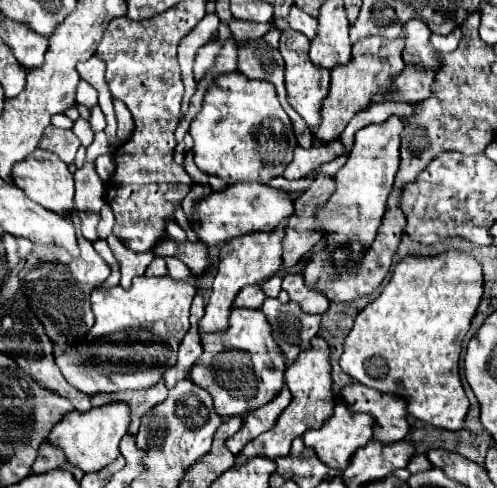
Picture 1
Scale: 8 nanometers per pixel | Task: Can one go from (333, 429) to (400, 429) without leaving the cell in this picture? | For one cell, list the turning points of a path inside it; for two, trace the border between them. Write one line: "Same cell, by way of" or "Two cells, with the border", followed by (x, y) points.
Two cells, with the border (340, 400), (345, 405), (348, 405), (353, 411), (368, 413), (376, 419), (376, 427), (374, 428), (372, 440)

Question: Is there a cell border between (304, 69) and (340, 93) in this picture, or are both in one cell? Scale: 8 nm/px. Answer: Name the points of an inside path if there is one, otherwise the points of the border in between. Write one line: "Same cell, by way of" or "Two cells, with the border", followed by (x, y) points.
Two cells, with the border (313, 131), (316, 130), (318, 124), (320, 124), (321, 122), (322, 102), (329, 96), (330, 93), (331, 70)

